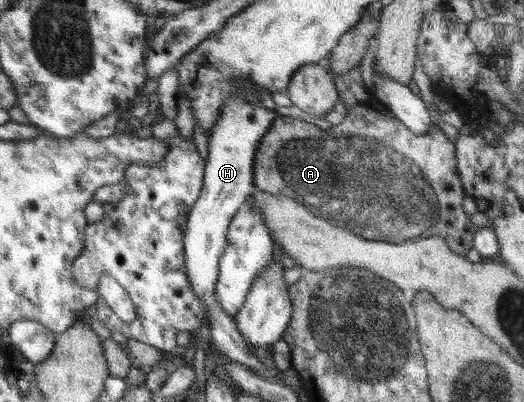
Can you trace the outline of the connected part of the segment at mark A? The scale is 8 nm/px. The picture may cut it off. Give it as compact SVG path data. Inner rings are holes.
M360 65L350 68L349 71L341 73L340 76L333 75L332 77L336 84L338 95L340 96L339 99L343 101L346 110L345 118L341 121L341 124L337 124L337 126L331 128L321 128L315 124L307 124L307 122L303 122L303 120L300 119L291 120L289 116L285 115L281 116L281 118L273 119L273 126L270 126L269 130L263 135L255 151L253 184L256 190L269 192L269 194L273 195L287 196L299 202L314 216L326 220L329 224L333 224L338 228L349 230L355 235L368 240L402 244L403 242L421 238L440 237L447 242L449 249L455 252L455 254L465 255L469 252L469 250L472 249L473 240L479 228L471 223L469 216L462 208L465 192L463 192L461 179L459 179L459 171L457 171L456 149L454 148L454 144L449 141L441 129L434 124L431 125L428 133L422 135L412 133L410 128L407 128L406 124L403 124L391 111L385 109L381 105L381 102L377 99L372 90L365 87L363 81L361 81Z

